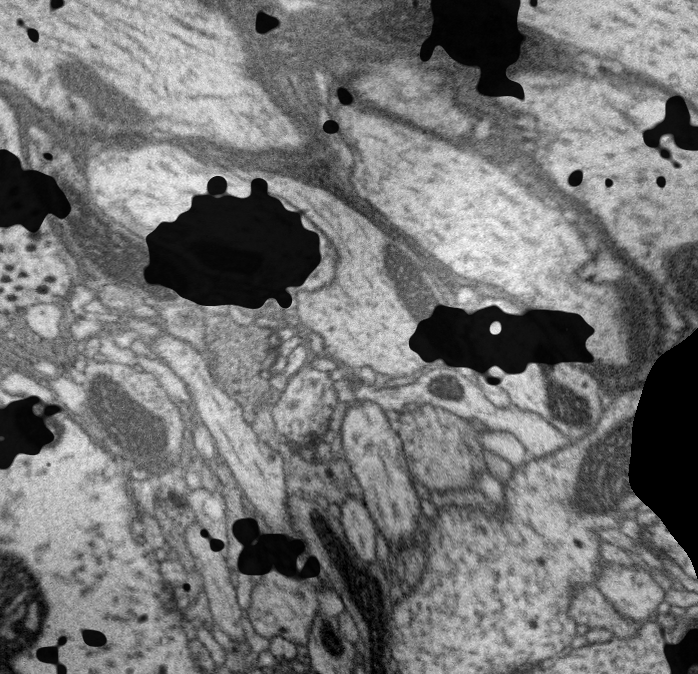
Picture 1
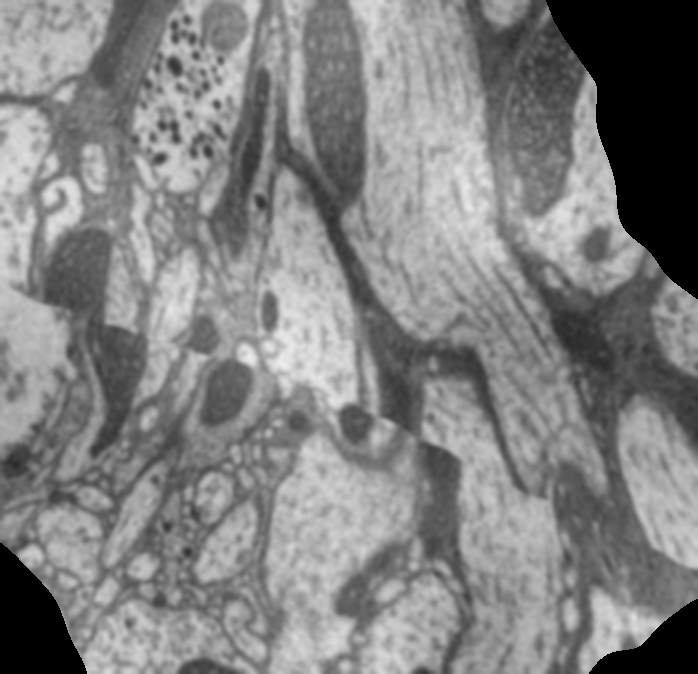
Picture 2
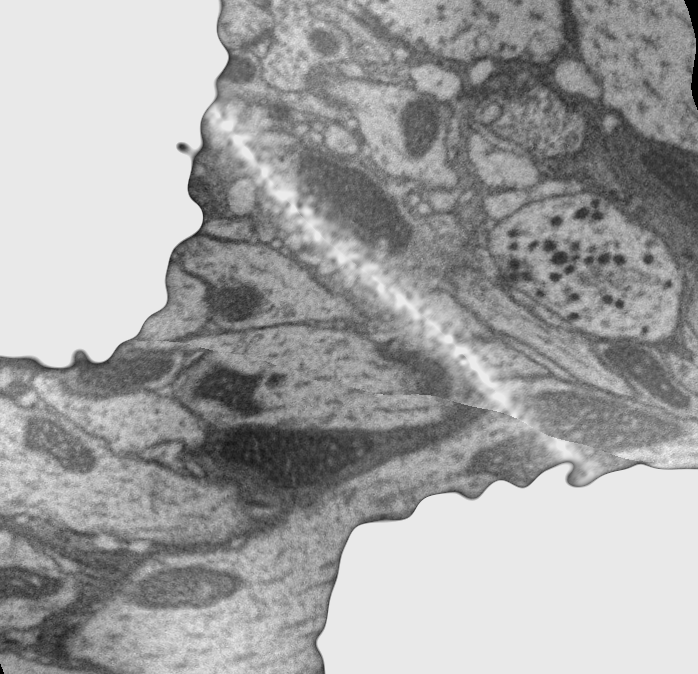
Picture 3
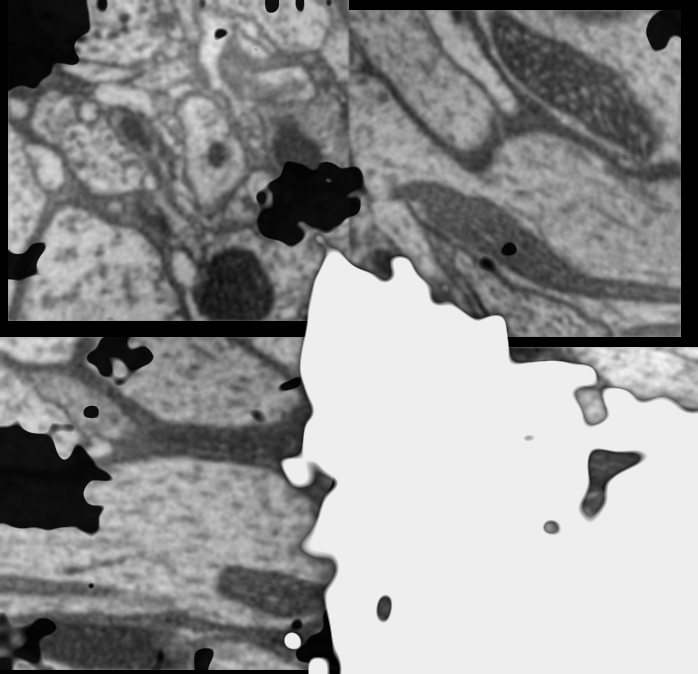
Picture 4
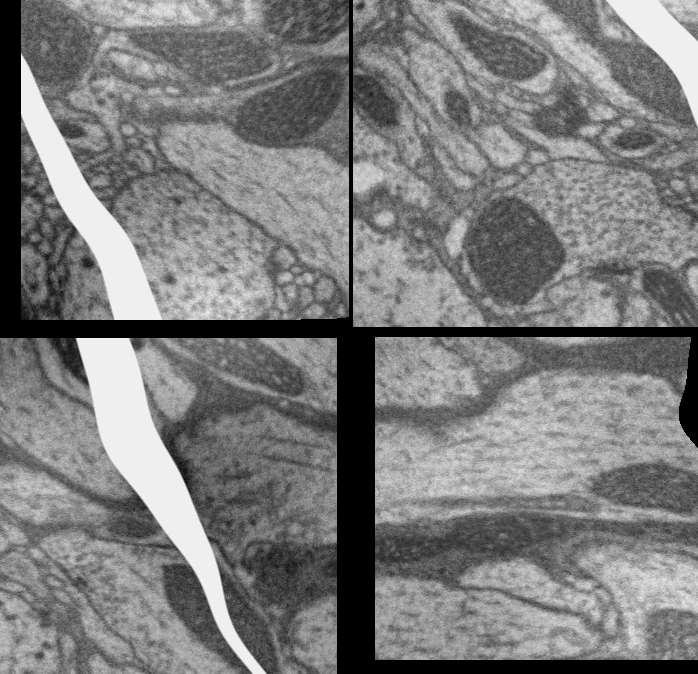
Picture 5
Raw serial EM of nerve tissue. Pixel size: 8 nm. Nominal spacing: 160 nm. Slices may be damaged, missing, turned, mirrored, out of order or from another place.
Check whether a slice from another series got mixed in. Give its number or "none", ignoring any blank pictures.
none

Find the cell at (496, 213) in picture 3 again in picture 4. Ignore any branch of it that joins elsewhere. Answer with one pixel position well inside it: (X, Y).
(94, 73)

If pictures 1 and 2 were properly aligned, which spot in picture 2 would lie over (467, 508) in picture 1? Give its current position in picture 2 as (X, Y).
(231, 653)

